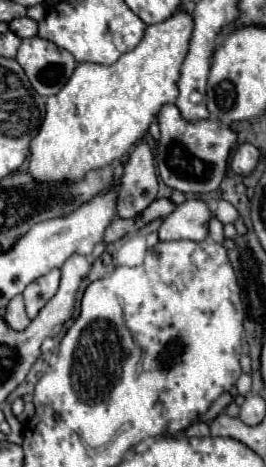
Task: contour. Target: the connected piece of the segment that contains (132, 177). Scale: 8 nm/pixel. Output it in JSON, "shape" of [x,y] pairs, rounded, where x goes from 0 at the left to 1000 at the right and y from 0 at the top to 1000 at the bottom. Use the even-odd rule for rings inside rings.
{"shape":[[[530,306],[492,328],[455,379],[455,400],[440,422],[440,465],[492,469],[530,460],[583,430],[590,409],[598,409],[598,388],[575,353],[575,332],[560,310]]]}

